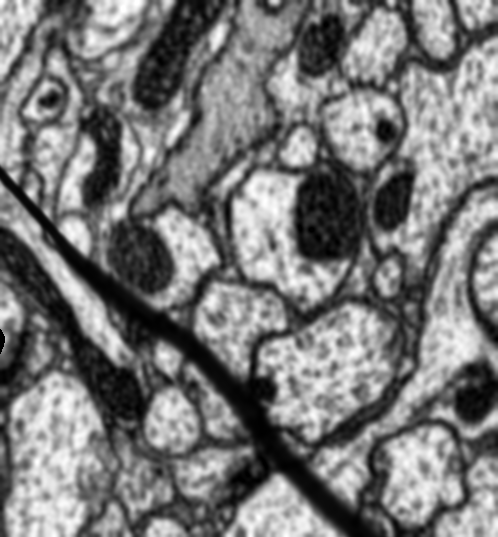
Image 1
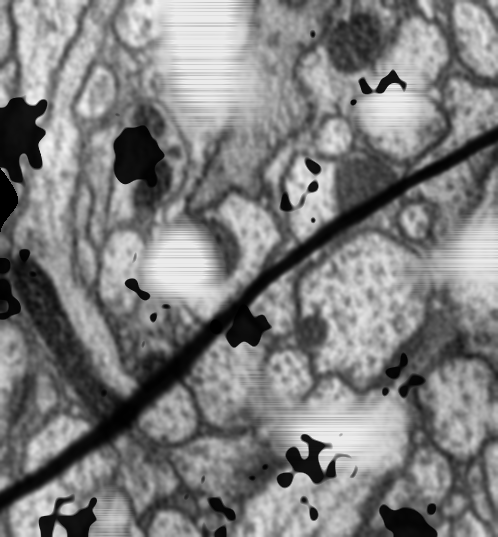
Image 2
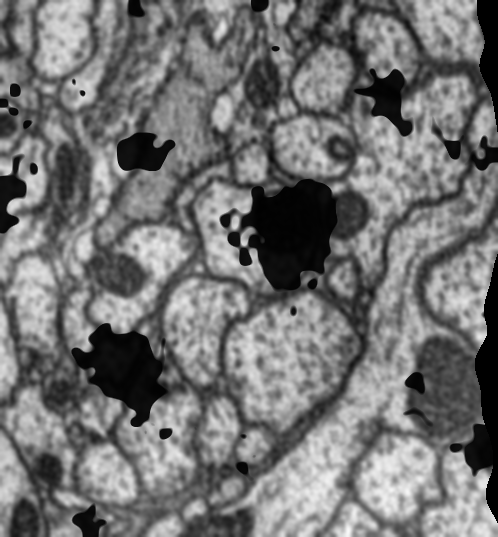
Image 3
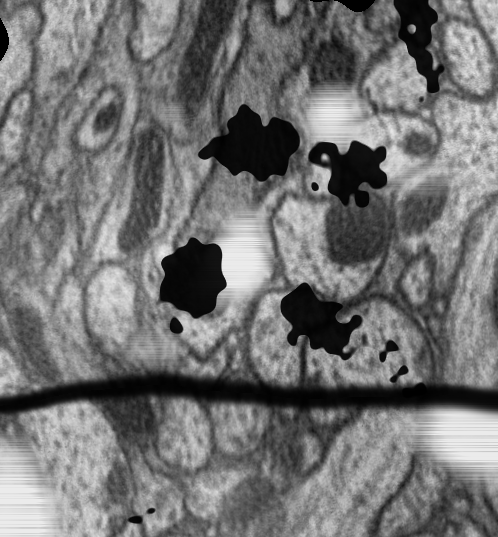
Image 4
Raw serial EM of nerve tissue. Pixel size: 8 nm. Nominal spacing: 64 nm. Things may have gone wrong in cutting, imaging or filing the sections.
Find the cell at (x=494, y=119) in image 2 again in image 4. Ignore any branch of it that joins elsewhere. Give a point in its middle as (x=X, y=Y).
(x=497, y=140)

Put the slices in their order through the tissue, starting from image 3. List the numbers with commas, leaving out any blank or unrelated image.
3, 4, 1, 2

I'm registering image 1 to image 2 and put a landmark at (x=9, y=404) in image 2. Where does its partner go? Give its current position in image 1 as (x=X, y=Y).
(x=3, y=363)

